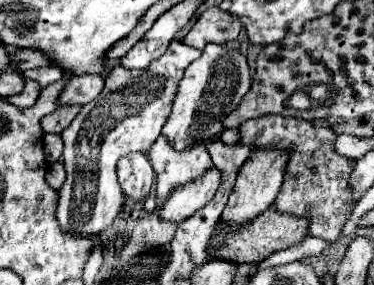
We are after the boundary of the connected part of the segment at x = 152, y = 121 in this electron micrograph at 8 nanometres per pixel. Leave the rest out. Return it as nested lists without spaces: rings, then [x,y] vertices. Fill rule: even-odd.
[[[173,39],[169,43],[169,49],[159,59],[155,59],[147,69],[127,69],[127,67],[121,67],[121,63],[111,67],[111,71],[105,77],[105,87],[99,93],[99,97],[93,99],[91,103],[87,103],[81,109],[81,113],[71,121],[71,125],[61,133],[63,143],[65,143],[63,165],[67,169],[67,181],[59,189],[57,219],[59,219],[61,227],[65,227],[67,233],[81,233],[81,235],[101,233],[119,215],[119,211],[125,203],[125,195],[117,183],[117,175],[115,175],[117,159],[121,159],[121,155],[127,155],[131,151],[145,153],[151,147],[153,139],[157,139],[157,135],[161,135],[161,129],[167,123],[169,111],[173,107],[173,99],[177,95],[179,81],[183,79],[185,69],[199,57],[201,57],[199,49]]]

